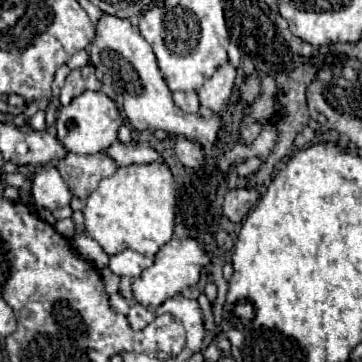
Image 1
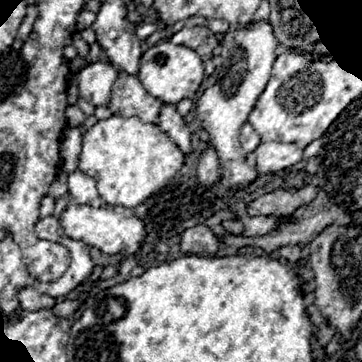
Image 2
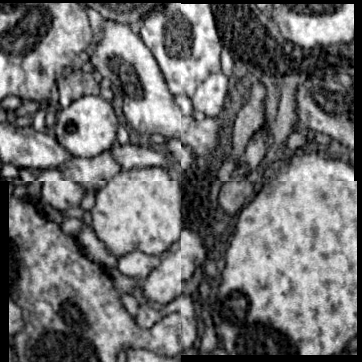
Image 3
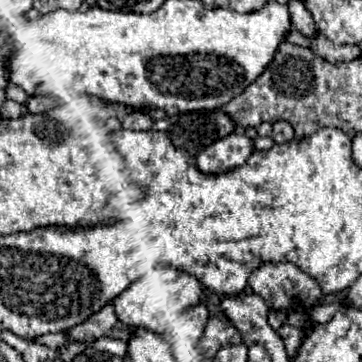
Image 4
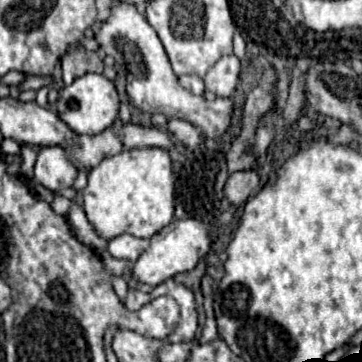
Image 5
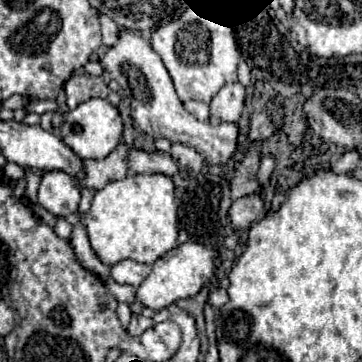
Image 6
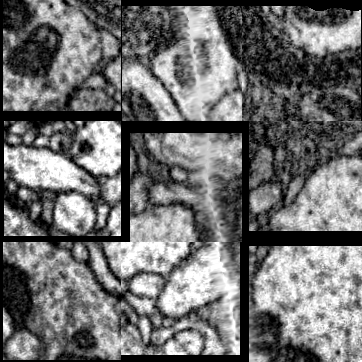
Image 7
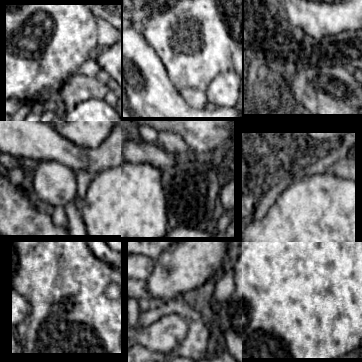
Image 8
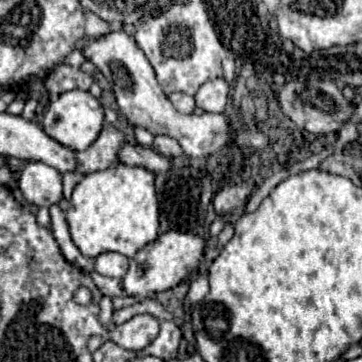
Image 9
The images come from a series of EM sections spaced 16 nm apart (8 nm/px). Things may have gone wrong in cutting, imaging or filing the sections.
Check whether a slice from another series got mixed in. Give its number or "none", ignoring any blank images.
4

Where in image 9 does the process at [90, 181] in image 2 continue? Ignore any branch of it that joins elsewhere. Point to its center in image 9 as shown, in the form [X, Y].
[110, 264]

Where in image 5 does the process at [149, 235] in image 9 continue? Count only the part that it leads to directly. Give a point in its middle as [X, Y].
[134, 194]

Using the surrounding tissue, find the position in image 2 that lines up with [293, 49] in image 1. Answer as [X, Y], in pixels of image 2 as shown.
[354, 191]

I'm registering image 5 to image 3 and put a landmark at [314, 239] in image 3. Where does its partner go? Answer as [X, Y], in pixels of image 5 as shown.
[318, 233]

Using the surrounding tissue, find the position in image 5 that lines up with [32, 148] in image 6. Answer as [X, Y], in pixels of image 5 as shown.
[28, 123]

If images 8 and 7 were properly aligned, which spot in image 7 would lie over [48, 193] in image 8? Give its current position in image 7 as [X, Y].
[68, 224]

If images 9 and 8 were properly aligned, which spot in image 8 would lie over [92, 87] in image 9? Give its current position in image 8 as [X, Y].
[108, 96]

